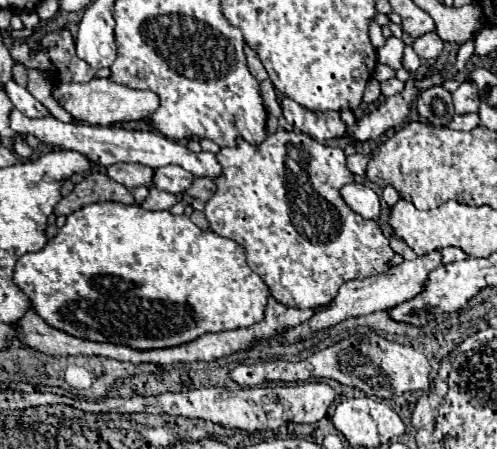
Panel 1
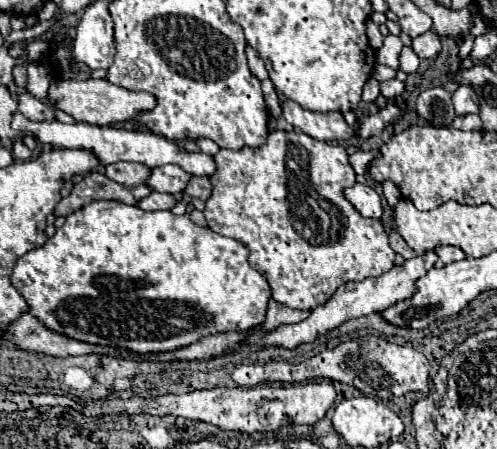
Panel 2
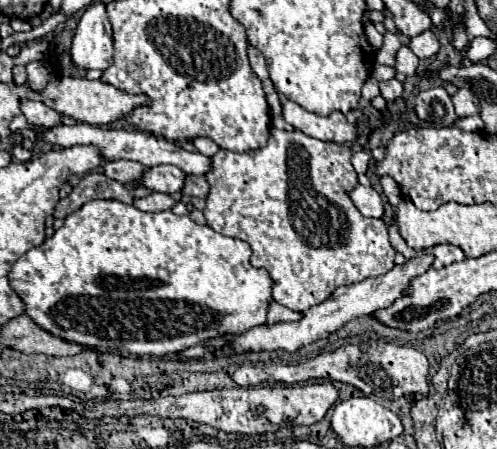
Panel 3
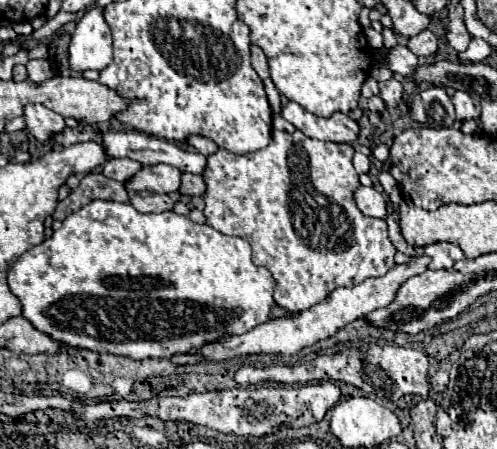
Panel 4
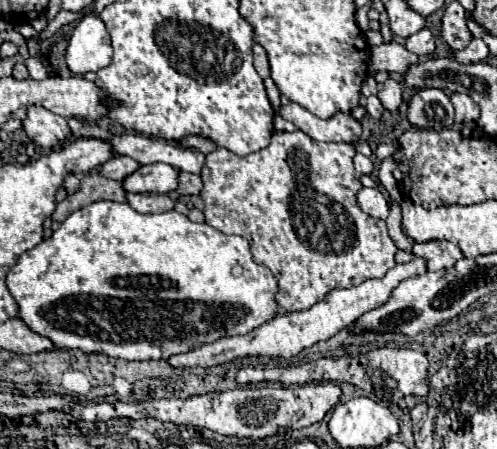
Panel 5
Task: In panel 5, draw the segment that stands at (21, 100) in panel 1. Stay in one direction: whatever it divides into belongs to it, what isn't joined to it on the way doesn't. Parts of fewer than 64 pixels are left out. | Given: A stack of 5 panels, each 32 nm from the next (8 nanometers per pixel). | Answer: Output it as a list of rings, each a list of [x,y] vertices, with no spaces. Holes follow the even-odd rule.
[[[30,108],[22,126],[26,134],[44,150],[66,146],[70,138],[70,126],[66,118],[56,116],[46,108]]]

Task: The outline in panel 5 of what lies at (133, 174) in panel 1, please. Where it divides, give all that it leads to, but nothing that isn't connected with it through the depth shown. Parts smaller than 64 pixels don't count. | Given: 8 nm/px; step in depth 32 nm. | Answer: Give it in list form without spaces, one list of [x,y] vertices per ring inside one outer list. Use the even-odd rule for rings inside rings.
[[[116,156],[112,160],[108,160],[102,168],[100,168],[100,174],[104,174],[106,178],[112,178],[112,180],[124,180],[124,176],[132,174],[136,168],[140,168],[140,164],[136,160],[132,160],[130,156]]]

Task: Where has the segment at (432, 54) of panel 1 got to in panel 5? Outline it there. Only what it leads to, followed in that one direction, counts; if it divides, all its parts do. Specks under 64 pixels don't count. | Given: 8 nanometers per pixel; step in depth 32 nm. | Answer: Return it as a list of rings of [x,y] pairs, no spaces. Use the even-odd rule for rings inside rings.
[[[422,28],[420,32],[408,36],[404,46],[406,46],[410,52],[418,54],[418,56],[428,56],[428,54],[434,52],[434,48],[436,48],[436,46],[434,46],[434,36],[432,36],[432,32],[426,30],[426,28]]]

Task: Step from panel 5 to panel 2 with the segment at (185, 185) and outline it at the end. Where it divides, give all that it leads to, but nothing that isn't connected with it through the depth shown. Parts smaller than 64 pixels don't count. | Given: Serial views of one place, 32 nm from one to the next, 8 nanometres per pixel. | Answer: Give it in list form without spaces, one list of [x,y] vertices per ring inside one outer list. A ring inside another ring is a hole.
[[[192,176],[188,186],[184,188],[184,194],[192,198],[200,198],[200,200],[208,200],[210,192],[212,192],[212,184],[206,176]]]

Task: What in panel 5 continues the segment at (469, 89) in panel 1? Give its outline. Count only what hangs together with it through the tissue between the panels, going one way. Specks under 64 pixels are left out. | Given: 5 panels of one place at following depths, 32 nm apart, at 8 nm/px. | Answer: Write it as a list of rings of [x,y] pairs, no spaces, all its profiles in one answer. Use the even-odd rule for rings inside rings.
[[[452,94],[452,104],[454,104],[454,110],[456,110],[456,128],[464,126],[464,124],[472,124],[478,120],[478,114],[480,114],[480,108],[476,108],[476,102],[468,96],[468,94]]]

